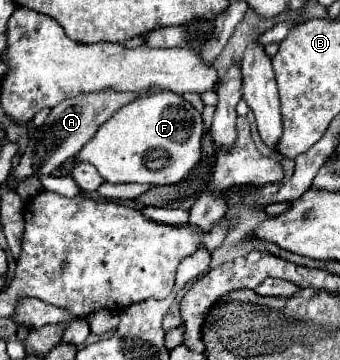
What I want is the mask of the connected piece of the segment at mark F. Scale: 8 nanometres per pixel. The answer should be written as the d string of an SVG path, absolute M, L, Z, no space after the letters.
M157 91L137 97L133 103L121 107L97 133L93 139L77 153L75 163L91 163L97 167L107 183L151 183L151 185L171 185L181 181L201 157L201 137L205 133L203 119L199 111L187 103L181 95L173 91Z

